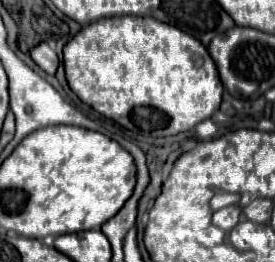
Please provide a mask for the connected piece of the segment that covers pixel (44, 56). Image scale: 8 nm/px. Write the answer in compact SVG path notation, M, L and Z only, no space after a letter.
M47 43L35 45L29 53L31 53L31 59L33 59L45 73L55 75L57 65L59 65L59 59L57 59L57 53L55 53Z

